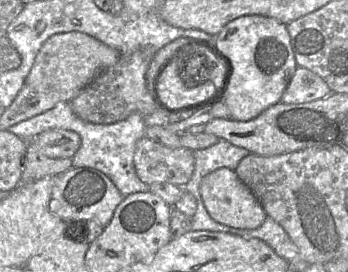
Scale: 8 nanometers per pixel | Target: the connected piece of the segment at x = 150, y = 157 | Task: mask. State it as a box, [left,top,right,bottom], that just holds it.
[133,137,195,187]

